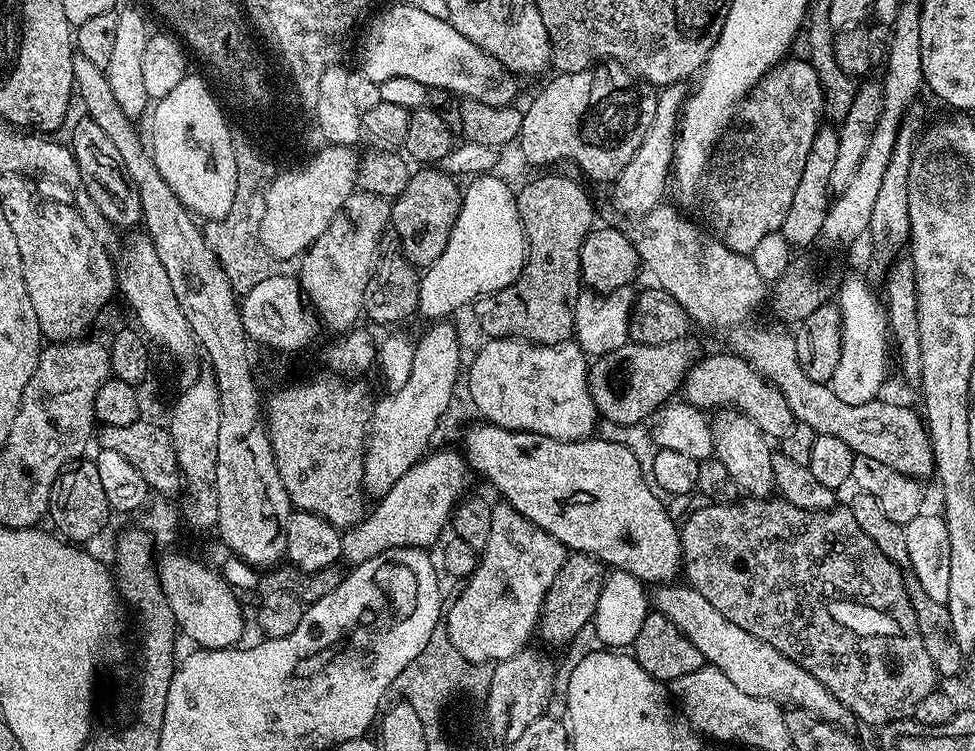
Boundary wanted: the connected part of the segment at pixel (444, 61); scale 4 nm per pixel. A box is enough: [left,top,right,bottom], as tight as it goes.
[358,2,517,108]

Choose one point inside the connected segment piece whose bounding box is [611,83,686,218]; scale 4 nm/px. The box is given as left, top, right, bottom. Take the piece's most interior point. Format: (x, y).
(638, 188)

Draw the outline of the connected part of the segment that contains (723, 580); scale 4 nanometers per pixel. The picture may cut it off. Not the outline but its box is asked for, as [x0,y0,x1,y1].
[679,498,938,726]

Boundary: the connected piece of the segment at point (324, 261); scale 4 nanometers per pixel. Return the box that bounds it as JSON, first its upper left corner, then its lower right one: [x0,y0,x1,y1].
[301,190,391,331]

